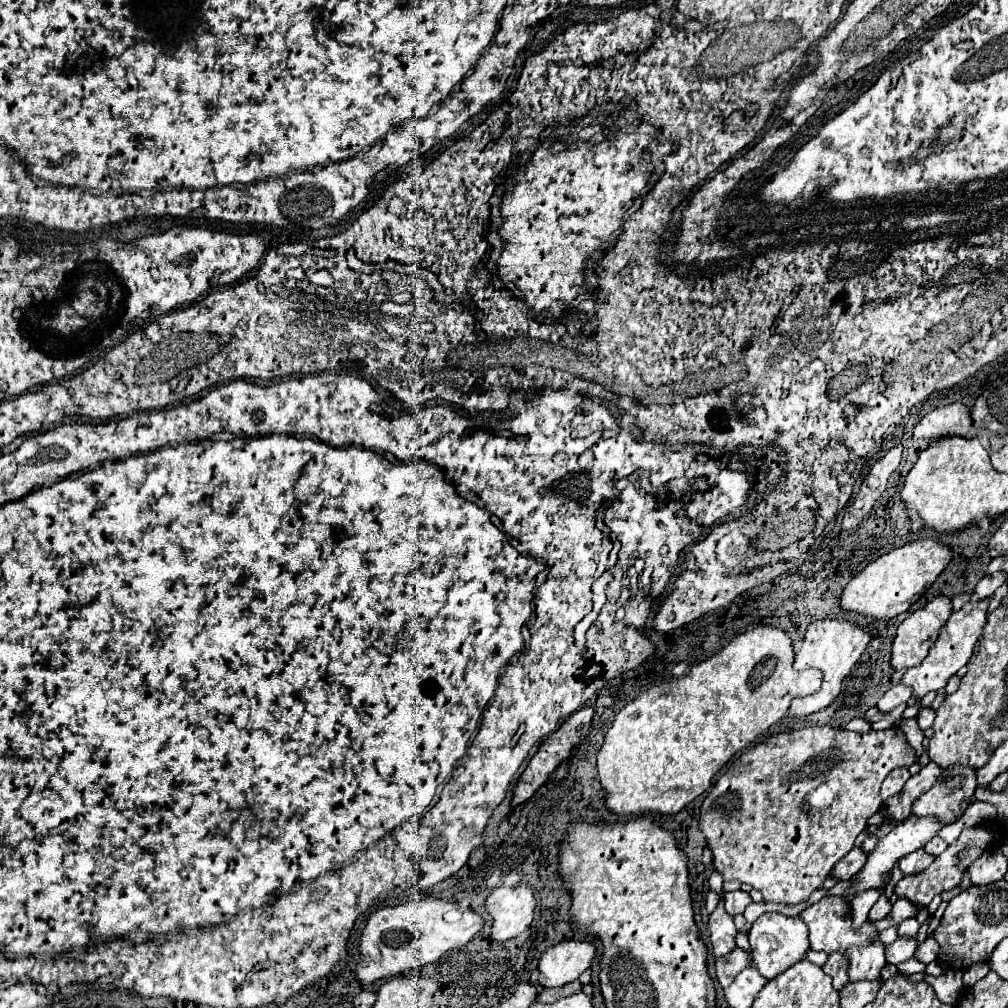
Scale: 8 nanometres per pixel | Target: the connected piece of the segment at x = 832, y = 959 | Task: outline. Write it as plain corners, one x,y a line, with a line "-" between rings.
832,953
822,969
824,969
826,975
832,977
832,983
838,991
848,983
848,973
846,973
848,971
848,961
840,953

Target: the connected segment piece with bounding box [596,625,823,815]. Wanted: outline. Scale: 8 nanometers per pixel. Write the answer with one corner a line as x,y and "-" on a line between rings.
760,625
760,627
754,627
738,637
734,637
720,653
712,655
710,659
694,665
690,669
688,675
680,677
680,679
674,679
674,681
668,681
668,683
662,683
658,687
652,687
648,691
644,691
640,697
636,697
634,701
630,701
624,709
618,711
612,727
608,729
606,737
604,737
604,745
600,747
598,755
596,755
596,767
598,767
598,775
600,775
600,783
602,787
608,791
608,797
606,797
606,807
612,811
612,813
618,813
618,815
638,815
638,813
644,813
644,811
660,811
660,813
678,813
680,809
684,809
690,801
694,801
698,795
702,795
710,785
712,785
712,779
714,775
742,749
746,749
748,745
752,745
758,735
762,735
766,729
770,729
774,723
778,723
794,697
806,697
806,695
812,695
814,691
818,691
821,687
823,673
818,673
818,669
806,669
806,671
796,671
792,667
794,663
794,651
792,651
792,641
790,637
778,629
778,627
768,627
768,625

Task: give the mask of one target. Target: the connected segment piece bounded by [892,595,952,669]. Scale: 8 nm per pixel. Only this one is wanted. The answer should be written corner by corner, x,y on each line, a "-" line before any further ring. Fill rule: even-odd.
940,595
932,599
922,609
908,615
896,629
896,639
892,645
892,667
910,669
916,667
928,649
938,639
940,627
952,613
952,603
948,597

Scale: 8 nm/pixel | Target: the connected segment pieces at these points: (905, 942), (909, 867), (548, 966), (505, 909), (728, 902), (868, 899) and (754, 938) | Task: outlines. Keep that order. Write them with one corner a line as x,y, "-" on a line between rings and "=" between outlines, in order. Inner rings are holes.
898,937
894,943
886,945
885,955
888,963
902,963
902,961
908,961
916,951
916,939
904,939
904,937
=
918,849
918,851
910,853
910,855
906,855
904,859
900,859
898,867
900,867
900,871
904,875
914,875
914,873
924,871
930,865
930,861
934,861
934,857
928,855
924,849
=
562,941
550,947
538,961
538,983
542,987
562,987
586,971
596,955
588,941
=
496,887
486,899
486,911
492,917
492,939
518,937
532,923
534,907
536,899
528,887
=
732,891
732,893
724,893
722,901
724,901
724,909
726,909
730,915
744,913
744,909
752,903
752,899
750,899
750,895
748,895
746,891
=
870,889
868,891
864,891
852,900
852,918
853,924
852,927
854,929
859,929
863,922
868,919
869,910
872,906
877,902
880,897
880,893
878,890
=
782,913
760,915
754,921
748,939
752,945
752,957
756,961
756,967
766,979
774,979
780,973
784,973
788,967
792,967
796,961
802,961
810,949
808,929
806,929
804,921
800,917
786,917

